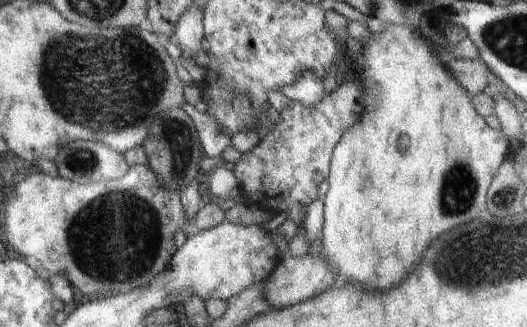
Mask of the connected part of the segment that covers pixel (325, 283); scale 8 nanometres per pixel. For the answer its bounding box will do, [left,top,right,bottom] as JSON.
[262,251,335,309]

